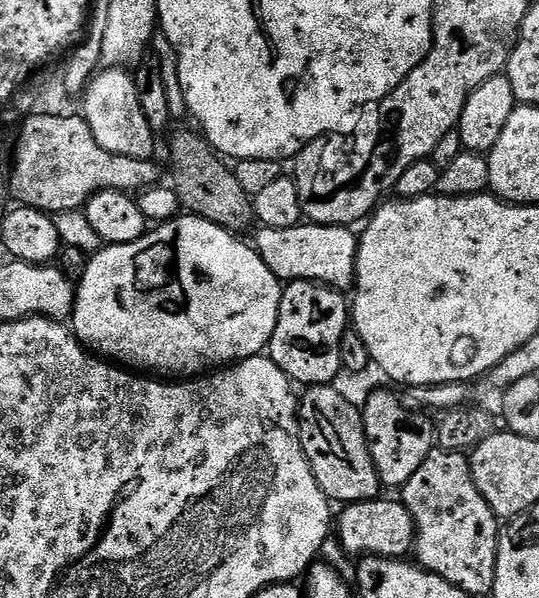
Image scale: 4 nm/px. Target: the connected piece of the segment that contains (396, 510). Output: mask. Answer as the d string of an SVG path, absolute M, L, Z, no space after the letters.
M400 499L360 500L357 504L346 504L340 510L342 512L339 512L339 519L335 524L336 535L337 532L341 535L342 546L347 551L354 552L357 558L405 558L414 551L417 525Z

